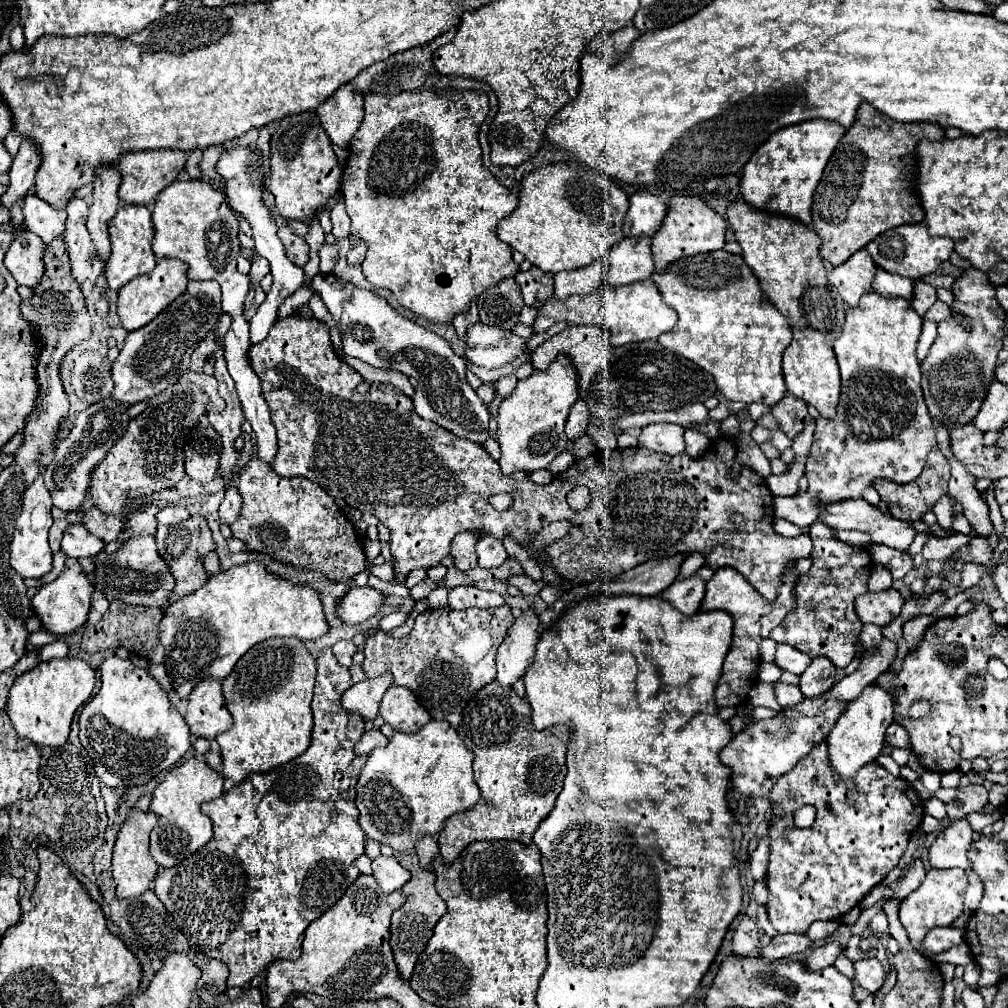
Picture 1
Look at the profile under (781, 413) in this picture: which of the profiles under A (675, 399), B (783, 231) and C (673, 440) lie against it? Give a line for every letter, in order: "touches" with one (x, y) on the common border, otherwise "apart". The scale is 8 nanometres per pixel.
A: apart
B: touches (797, 397)
C: apart

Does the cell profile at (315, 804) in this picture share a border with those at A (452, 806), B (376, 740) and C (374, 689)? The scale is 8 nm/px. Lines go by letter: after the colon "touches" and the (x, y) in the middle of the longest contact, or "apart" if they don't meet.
A: touches (358, 809)
B: touches (354, 746)
C: touches (345, 709)

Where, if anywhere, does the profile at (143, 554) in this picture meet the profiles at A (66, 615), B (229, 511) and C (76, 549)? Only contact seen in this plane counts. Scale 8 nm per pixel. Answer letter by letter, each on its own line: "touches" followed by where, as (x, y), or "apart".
A: touches (88, 579)
B: apart
C: touches (97, 553)

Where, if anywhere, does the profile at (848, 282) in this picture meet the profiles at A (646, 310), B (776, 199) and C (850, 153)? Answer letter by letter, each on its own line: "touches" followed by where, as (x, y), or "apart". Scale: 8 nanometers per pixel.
A: apart
B: apart
C: touches (849, 257)

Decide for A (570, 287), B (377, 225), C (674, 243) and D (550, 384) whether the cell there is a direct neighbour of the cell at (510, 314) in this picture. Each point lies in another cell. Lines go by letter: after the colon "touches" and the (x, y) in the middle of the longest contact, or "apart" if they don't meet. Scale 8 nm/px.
A: apart
B: touches (493, 285)
C: apart
D: apart

